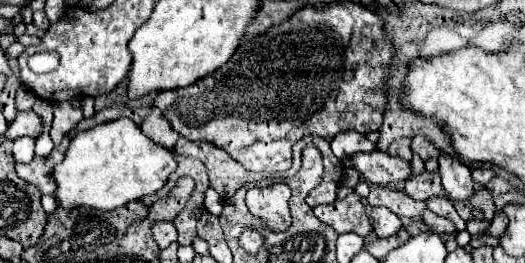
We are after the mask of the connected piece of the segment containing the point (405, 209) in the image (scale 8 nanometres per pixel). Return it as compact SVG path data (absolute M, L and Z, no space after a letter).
M371 186L367 200L369 200L371 206L385 206L391 212L395 212L397 216L403 216L403 218L419 218L423 214L423 210L427 208L425 202L413 200L401 190L383 188L383 186Z

